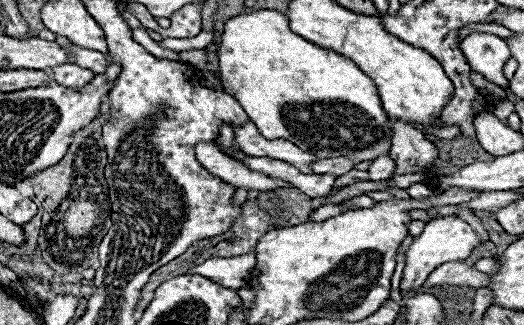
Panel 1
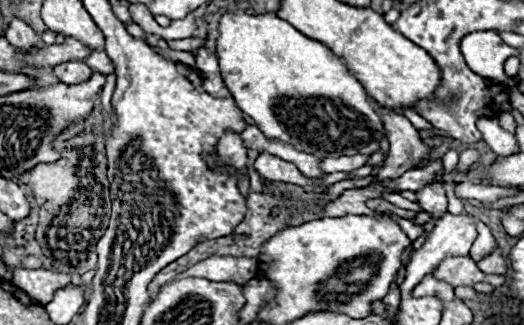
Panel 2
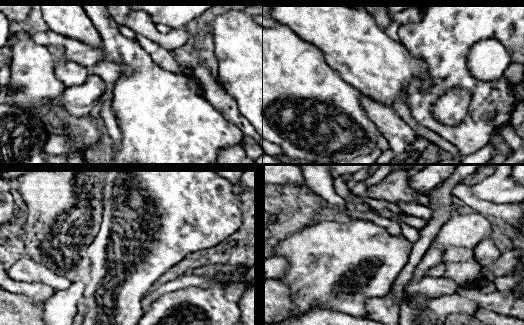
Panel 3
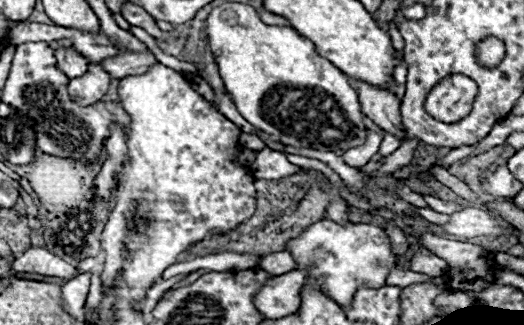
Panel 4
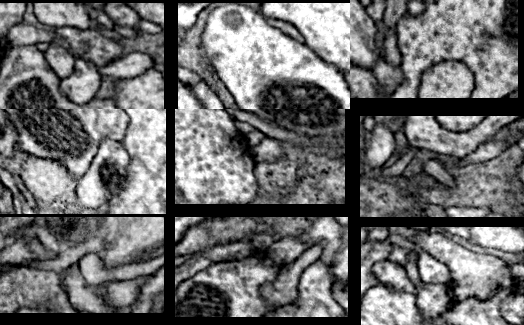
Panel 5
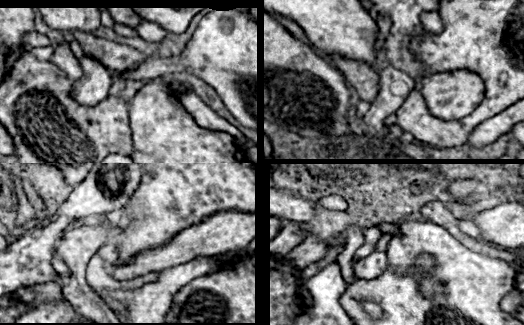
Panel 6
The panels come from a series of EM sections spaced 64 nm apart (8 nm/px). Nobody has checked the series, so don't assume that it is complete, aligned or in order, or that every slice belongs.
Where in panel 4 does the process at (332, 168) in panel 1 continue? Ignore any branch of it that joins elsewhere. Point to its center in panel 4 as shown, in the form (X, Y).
(357, 157)

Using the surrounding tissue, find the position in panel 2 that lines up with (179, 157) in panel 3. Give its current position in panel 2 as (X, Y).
(179, 151)

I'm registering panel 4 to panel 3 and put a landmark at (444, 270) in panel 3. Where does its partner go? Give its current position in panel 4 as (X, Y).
(441, 267)

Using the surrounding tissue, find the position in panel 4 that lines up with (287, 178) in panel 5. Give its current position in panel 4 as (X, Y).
(292, 191)

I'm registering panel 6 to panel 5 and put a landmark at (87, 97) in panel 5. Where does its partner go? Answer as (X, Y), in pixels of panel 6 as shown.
(93, 103)

